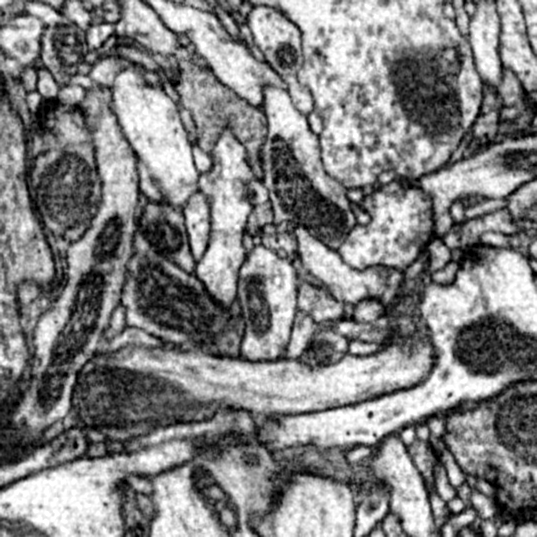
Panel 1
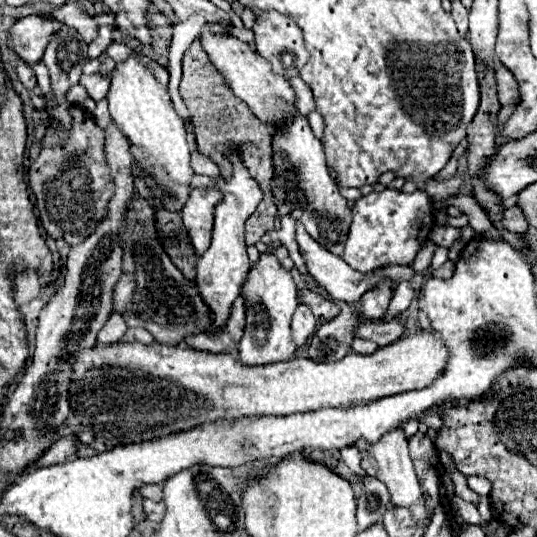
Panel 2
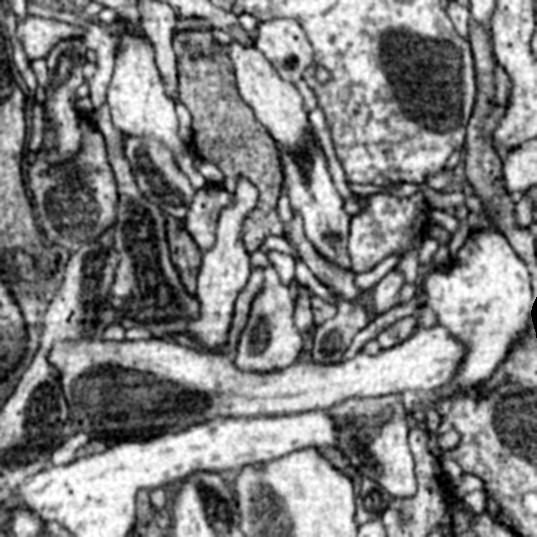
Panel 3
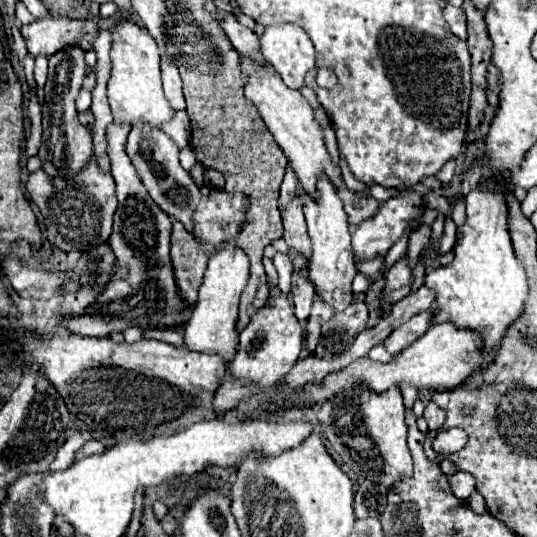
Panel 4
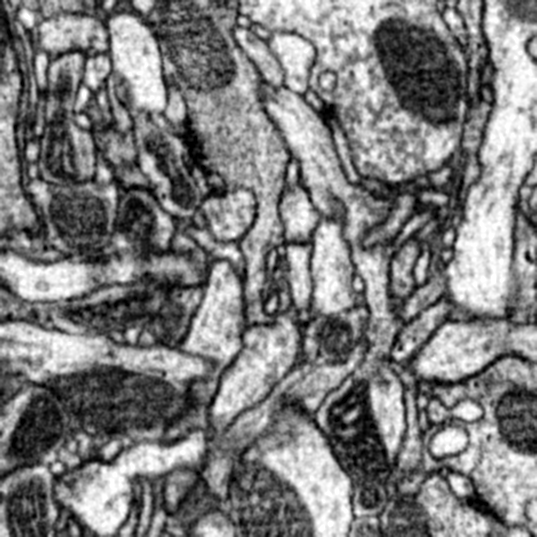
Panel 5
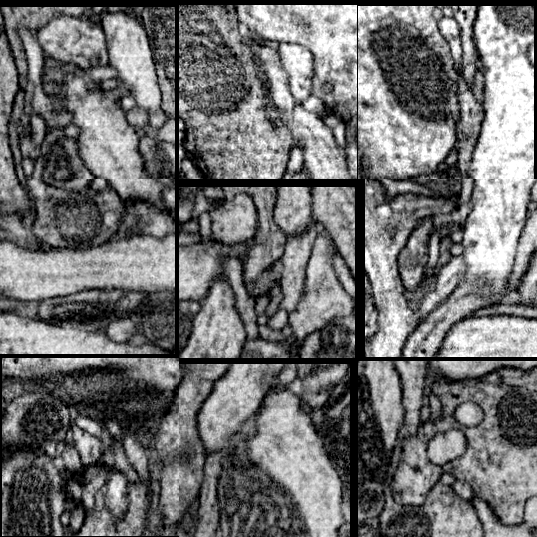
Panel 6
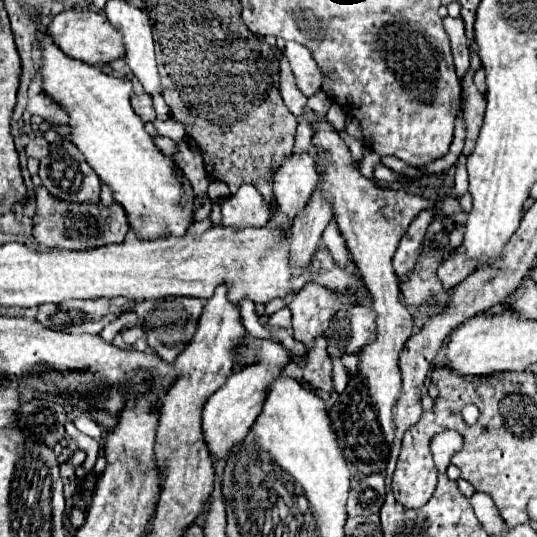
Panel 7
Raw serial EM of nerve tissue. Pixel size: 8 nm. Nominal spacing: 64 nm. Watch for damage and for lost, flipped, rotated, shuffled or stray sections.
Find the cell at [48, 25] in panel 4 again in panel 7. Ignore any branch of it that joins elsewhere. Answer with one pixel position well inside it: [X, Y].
[86, 36]

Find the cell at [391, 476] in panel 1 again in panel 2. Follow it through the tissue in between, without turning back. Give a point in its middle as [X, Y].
[388, 461]

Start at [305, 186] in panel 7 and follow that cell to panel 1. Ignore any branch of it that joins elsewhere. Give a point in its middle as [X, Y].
[349, 285]

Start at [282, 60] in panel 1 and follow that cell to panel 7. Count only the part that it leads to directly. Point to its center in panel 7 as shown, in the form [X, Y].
[309, 78]

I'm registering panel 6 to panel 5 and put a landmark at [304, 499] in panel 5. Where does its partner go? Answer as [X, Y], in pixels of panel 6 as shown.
[296, 504]

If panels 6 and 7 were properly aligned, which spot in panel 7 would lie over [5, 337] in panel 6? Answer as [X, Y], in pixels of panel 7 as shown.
[9, 341]

